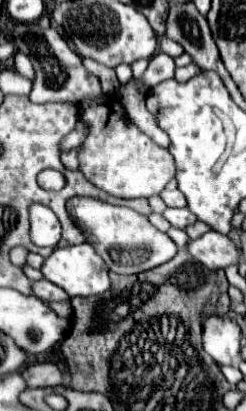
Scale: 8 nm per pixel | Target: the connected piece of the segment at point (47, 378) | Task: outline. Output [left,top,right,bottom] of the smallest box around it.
[23,362,63,388]

